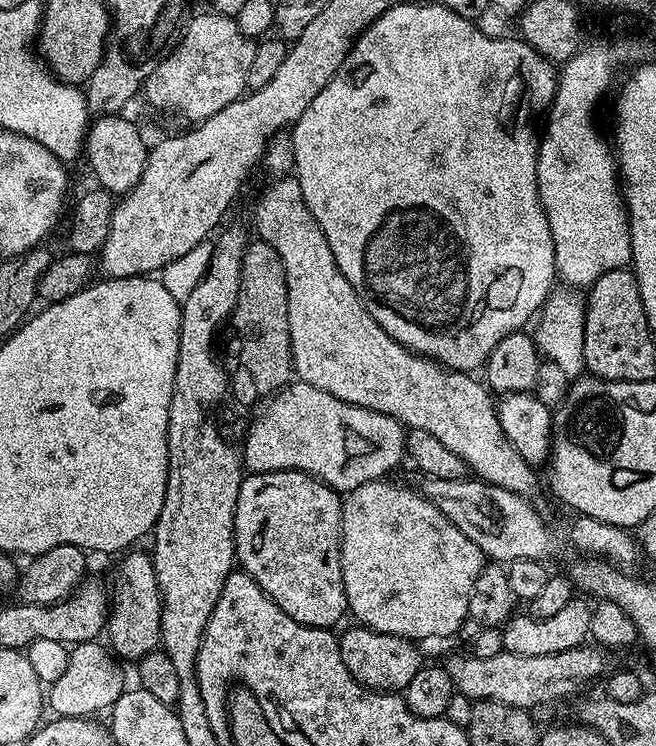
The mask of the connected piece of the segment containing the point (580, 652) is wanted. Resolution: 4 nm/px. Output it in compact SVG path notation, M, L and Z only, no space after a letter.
M585 642L574 650L562 650L558 654L527 656L502 651L494 654L494 658L478 658L471 654L452 656L446 661L446 667L455 691L469 696L473 702L497 700L515 708L536 710L539 704L574 695L591 680L599 681L609 671L608 656L605 649Z

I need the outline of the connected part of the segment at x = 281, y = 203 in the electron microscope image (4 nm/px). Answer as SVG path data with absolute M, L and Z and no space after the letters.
M276 178L271 183L256 200L255 235L274 246L274 250L278 250L278 258L282 258L288 287L288 325L295 375L303 383L318 390L326 390L326 394L334 394L334 398L342 402L369 408L372 412L381 412L399 420L405 429L417 428L426 430L426 434L434 434L434 438L438 438L442 446L454 450L454 454L464 460L465 469L473 477L482 479L487 484L502 486L519 496L531 497L531 492L536 488L537 469L525 462L522 454L518 454L518 450L514 450L514 446L506 438L498 422L497 401L493 393L481 381L480 385L475 380L475 375L453 372L438 361L420 356L406 346L394 342L394 338L390 338L390 334L386 334L386 330L382 330L382 326L374 322L371 314L364 309L360 295L338 270L336 259L330 250L330 242L326 242L322 226L316 221L314 214L310 214L306 198L302 198L300 183L295 178Z

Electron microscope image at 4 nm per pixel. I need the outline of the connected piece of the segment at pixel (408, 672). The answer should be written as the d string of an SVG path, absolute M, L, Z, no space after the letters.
M363 626L355 627L346 629L344 633L341 631L338 636L342 662L346 662L346 670L350 670L352 677L364 688L373 688L375 692L403 693L404 688L410 686L410 678L414 678L414 674L418 674L422 667L420 652L416 649L419 647L404 636L375 632L374 629Z

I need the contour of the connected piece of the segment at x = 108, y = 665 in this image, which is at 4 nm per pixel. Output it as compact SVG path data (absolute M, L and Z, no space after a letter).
M88 641L73 645L69 649L68 666L65 672L49 687L46 702L52 714L57 717L91 717L102 710L111 709L114 701L125 691L124 676L119 661L99 641Z

